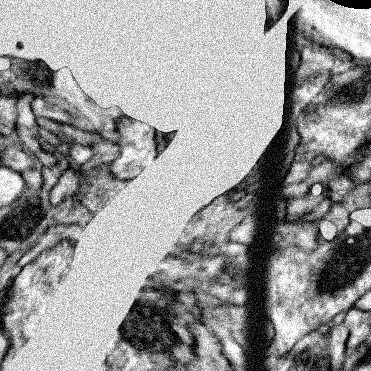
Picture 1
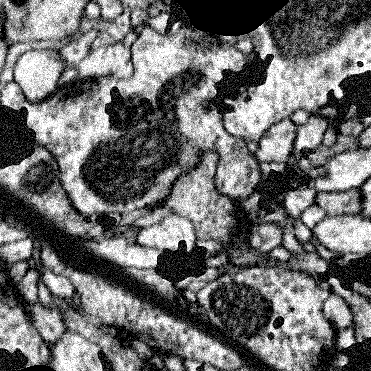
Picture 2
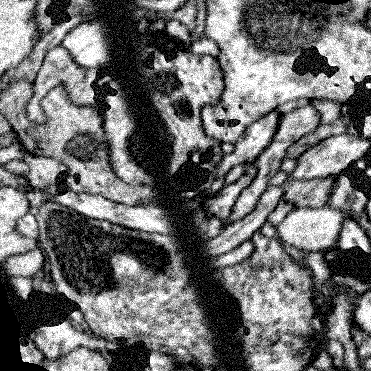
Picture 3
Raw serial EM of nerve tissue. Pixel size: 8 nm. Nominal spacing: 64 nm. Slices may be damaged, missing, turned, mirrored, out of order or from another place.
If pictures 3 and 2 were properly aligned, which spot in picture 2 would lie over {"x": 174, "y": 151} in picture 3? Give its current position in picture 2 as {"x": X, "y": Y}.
{"x": 195, "y": 149}

